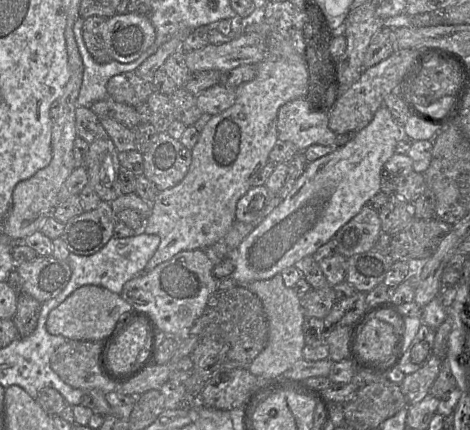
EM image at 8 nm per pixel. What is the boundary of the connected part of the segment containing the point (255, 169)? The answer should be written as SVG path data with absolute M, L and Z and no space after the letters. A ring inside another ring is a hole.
M270 28L267 35L267 57L257 63L253 80L236 88L233 106L211 117L199 132L199 139L191 150L192 161L186 176L177 185L160 191L151 204L151 214L145 220L143 232L160 237L160 244L144 268L149 272L170 260L181 251L207 249L221 240L236 220L238 200L252 187L252 182L269 160L269 153L278 141L277 120L279 108L289 101L306 98L309 75L305 60L305 41L289 40Z

